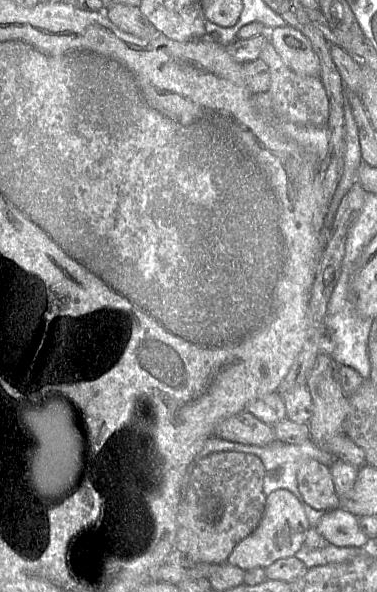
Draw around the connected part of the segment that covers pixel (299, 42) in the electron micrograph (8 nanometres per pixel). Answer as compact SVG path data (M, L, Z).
M286 25L267 32L270 43L283 62L301 76L318 76L320 62L308 38L299 30Z

